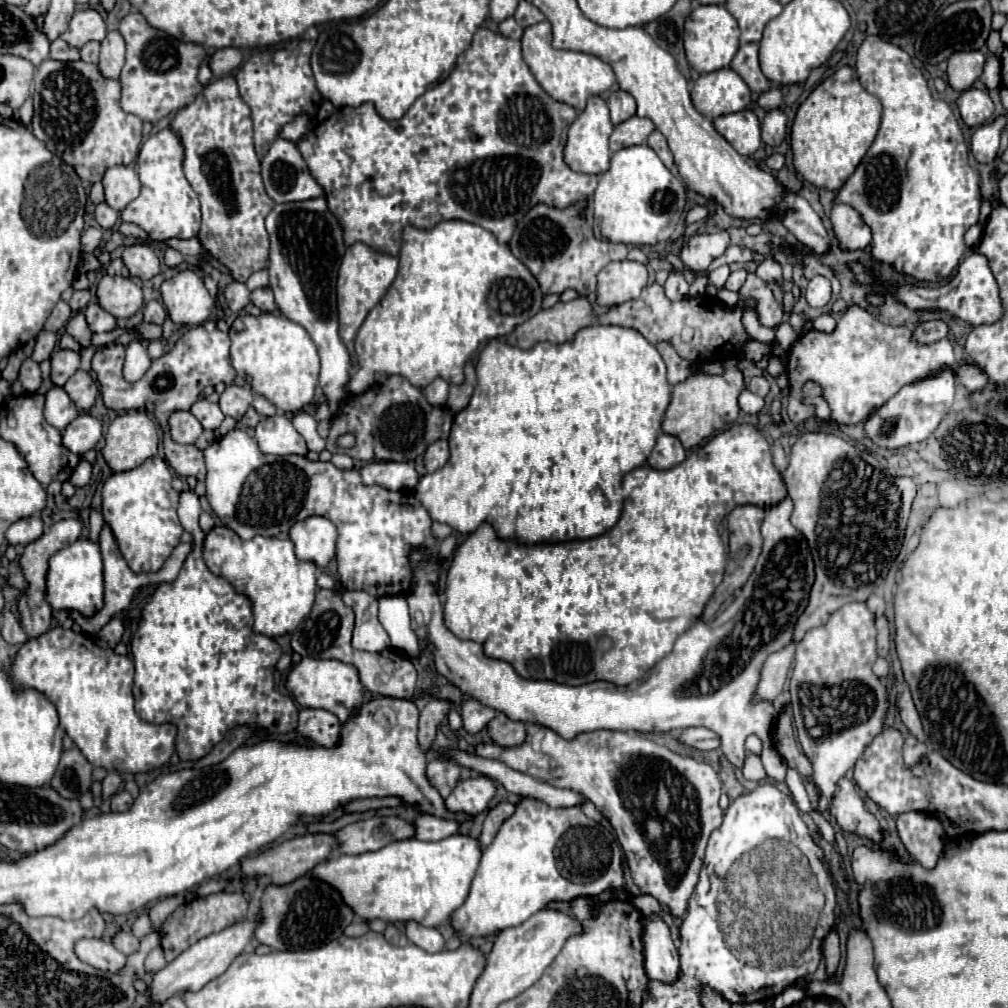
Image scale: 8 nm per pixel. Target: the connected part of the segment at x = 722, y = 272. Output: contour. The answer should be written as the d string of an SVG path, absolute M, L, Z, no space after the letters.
M720 266L720 268L716 268L714 272L708 274L708 286L722 288L724 282L728 280L728 274L730 274L730 268L728 268L728 266Z

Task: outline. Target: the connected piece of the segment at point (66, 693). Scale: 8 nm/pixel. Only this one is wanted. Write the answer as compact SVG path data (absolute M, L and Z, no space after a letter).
M52 628L28 640L12 664L12 678L18 686L42 690L56 704L62 728L92 766L140 774L164 766L174 754L176 726L144 722L134 710L132 660L96 646L84 634Z

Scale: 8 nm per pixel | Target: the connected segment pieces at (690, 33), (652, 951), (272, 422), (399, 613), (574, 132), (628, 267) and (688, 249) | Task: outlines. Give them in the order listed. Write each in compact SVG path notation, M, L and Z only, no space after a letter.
M698 6L690 12L684 26L684 50L690 66L700 74L730 66L730 60L738 50L738 36L738 24L726 6Z
M646 916L642 942L644 942L646 974L652 980L674 984L680 974L680 960L664 920L660 920L658 916Z
M284 414L262 418L256 426L256 442L264 454L274 454L274 456L308 454L304 438L296 432L292 420Z
M384 596L380 600L380 624L390 634L394 648L412 658L420 654L418 638L410 628L410 614L404 596Z
M600 96L590 98L586 104L584 112L574 120L574 124L568 130L568 140L564 146L564 162L574 170L574 172L584 172L584 174L602 174L608 170L610 162L610 148L608 148L608 138L612 134L612 124L610 124L610 114L608 106Z
M610 262L598 272L596 302L600 306L616 306L640 296L648 282L648 270L640 262Z
M726 230L714 234L694 234L680 250L680 260L686 268L698 272L710 266L710 262L724 254L730 246L730 236Z

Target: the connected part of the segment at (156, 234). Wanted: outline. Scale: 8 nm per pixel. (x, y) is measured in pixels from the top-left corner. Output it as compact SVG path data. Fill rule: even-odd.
M170 128L152 134L138 154L138 176L142 182L140 196L132 200L122 212L122 222L132 222L150 234L152 240L164 242L168 238L194 238L200 230L200 204L190 182L182 172L182 144Z

